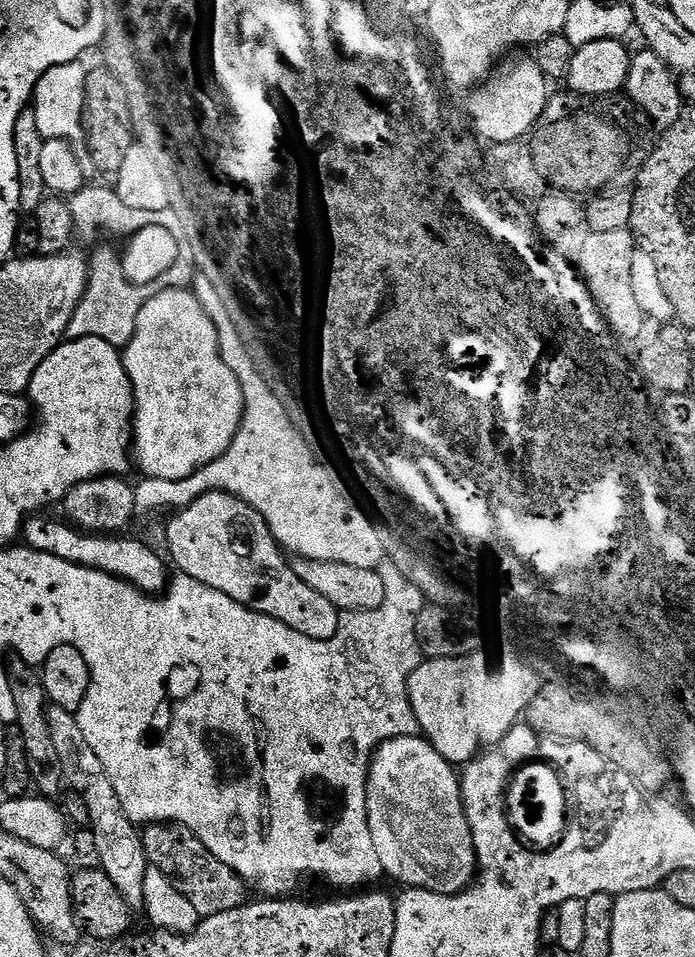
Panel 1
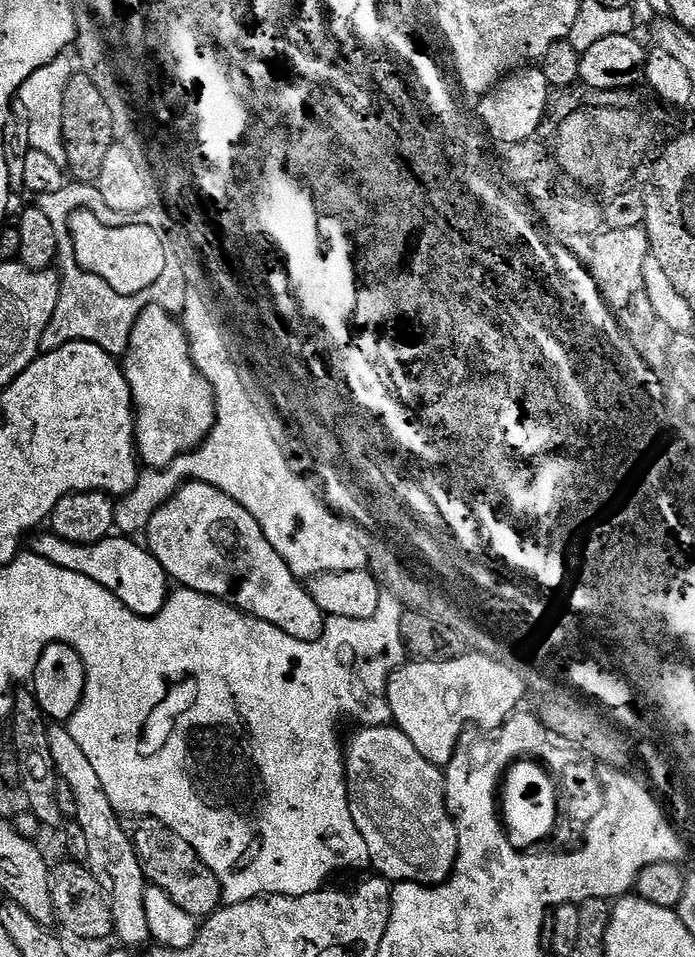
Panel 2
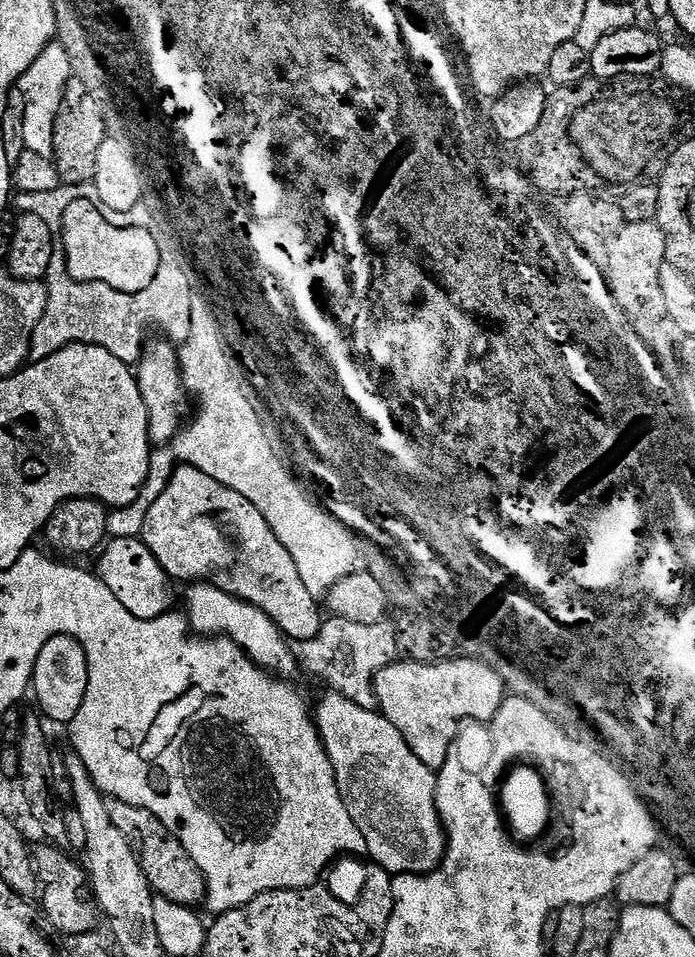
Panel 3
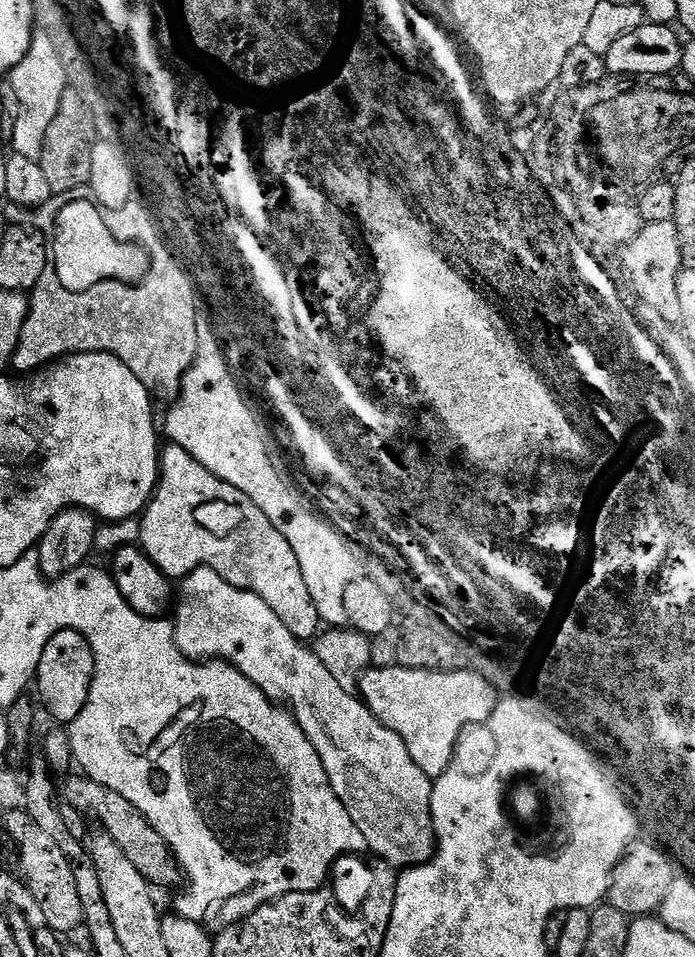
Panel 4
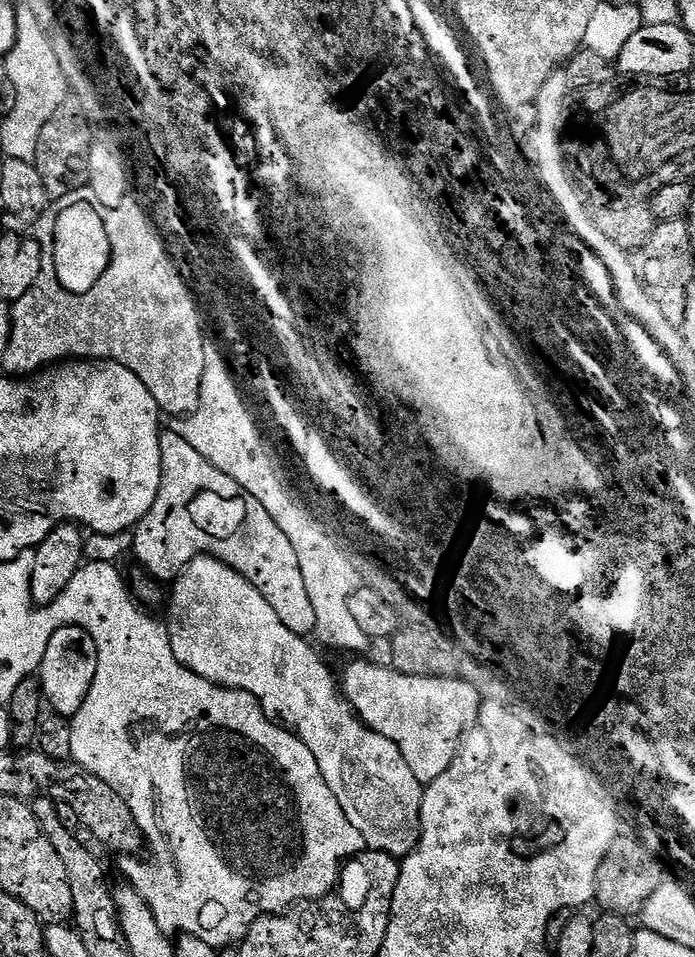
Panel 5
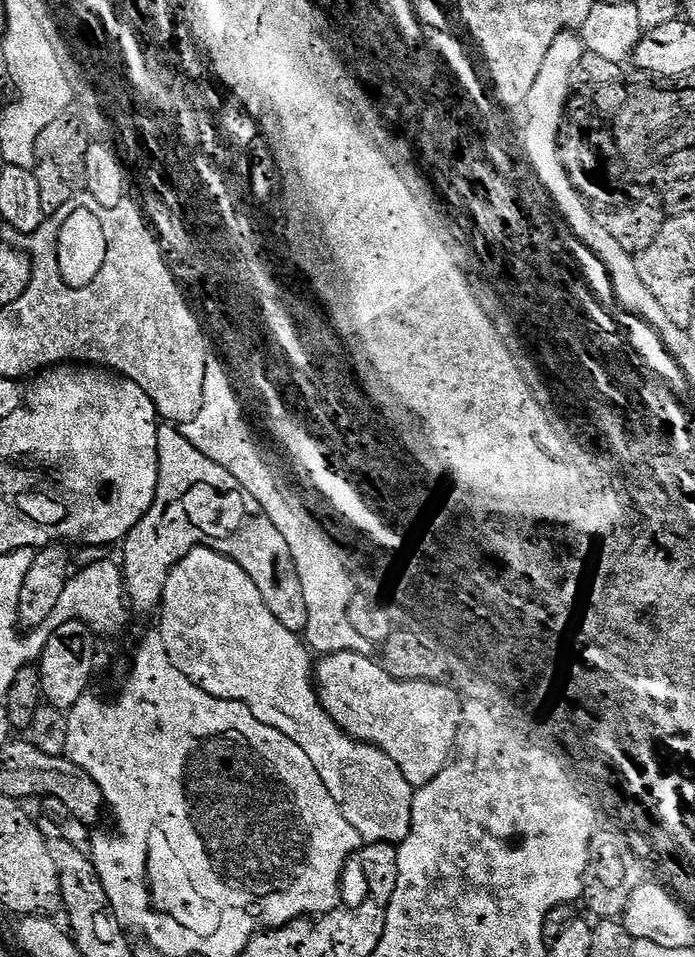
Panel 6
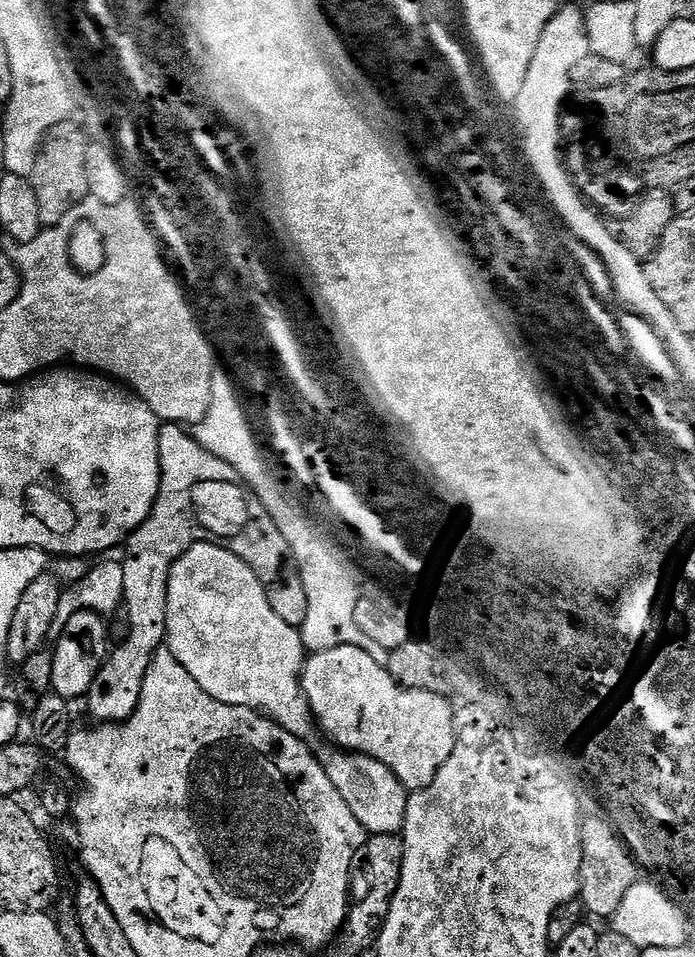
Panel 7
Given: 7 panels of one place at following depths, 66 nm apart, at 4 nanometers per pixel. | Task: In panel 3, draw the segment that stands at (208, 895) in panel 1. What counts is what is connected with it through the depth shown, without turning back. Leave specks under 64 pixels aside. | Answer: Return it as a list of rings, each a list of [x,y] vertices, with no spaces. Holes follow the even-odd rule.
[[[115,798],[109,799],[110,819],[127,840],[132,842],[136,857],[140,860],[142,874],[146,874],[148,885],[157,897],[189,906],[200,906],[205,903],[208,884],[200,873],[200,868],[186,854],[186,850],[166,830],[166,826],[150,810],[130,806]]]

